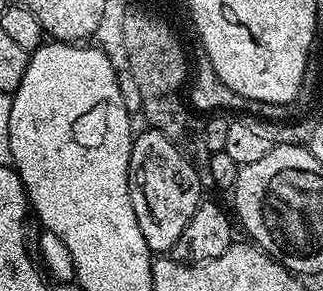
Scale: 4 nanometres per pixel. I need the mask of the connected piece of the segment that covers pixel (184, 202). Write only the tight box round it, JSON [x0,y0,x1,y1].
[129,130,201,254]

